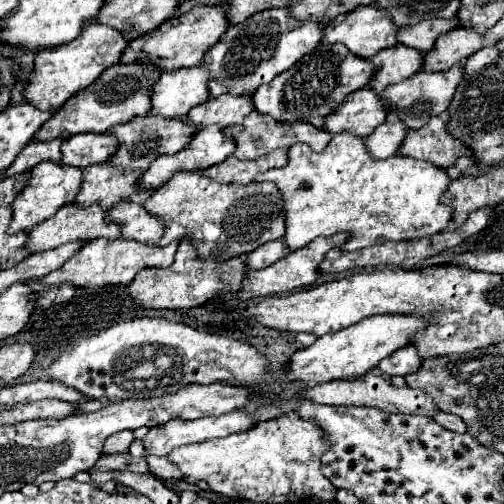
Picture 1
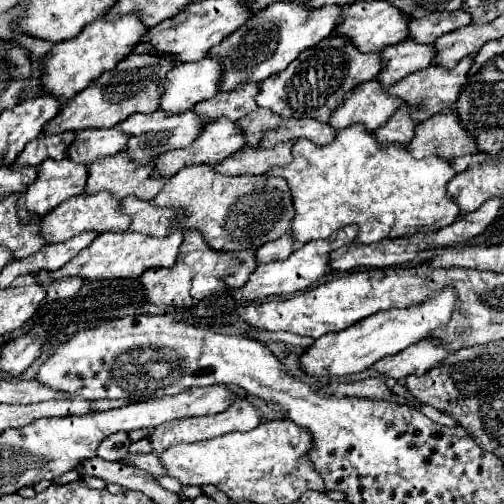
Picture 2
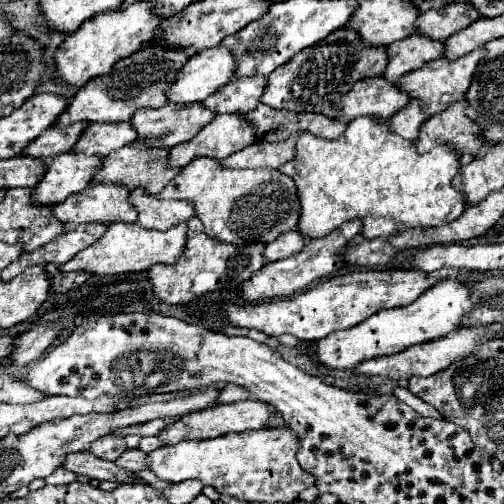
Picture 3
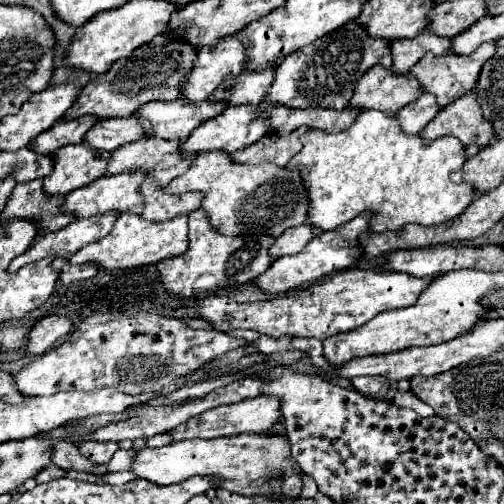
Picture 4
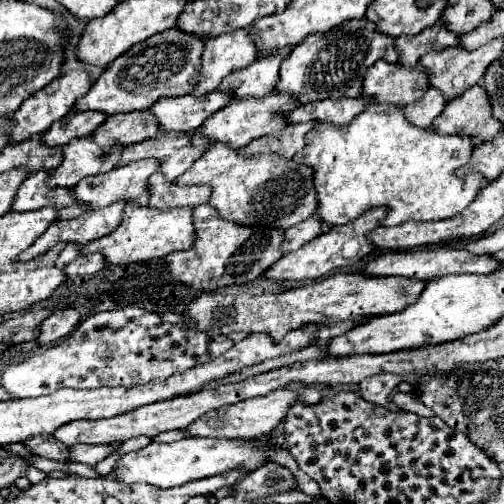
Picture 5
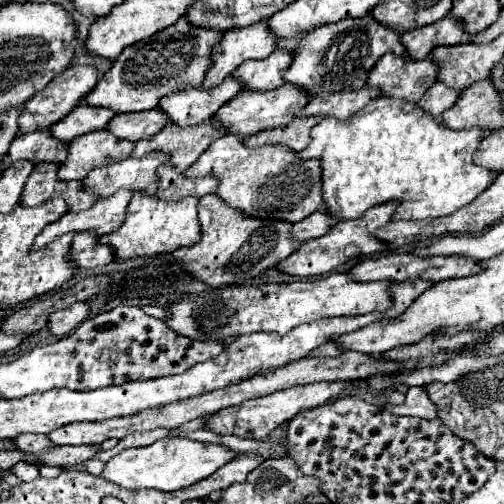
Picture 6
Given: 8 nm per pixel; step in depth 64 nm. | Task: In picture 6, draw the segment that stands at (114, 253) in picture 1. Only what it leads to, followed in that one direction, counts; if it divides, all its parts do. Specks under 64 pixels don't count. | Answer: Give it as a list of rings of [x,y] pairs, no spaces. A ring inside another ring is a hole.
[[[136,192],[128,204],[128,216],[124,224],[112,232],[98,238],[98,244],[108,244],[116,250],[118,258],[154,256],[160,252],[174,252],[180,246],[192,246],[200,240],[202,228],[198,222],[198,198],[184,196],[178,202],[168,202],[146,192]]]

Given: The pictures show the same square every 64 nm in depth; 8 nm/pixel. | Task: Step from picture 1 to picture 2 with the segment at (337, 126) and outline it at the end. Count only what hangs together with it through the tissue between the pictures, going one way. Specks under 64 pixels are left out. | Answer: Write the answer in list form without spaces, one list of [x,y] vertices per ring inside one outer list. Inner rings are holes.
[[[376,80],[364,82],[364,84],[358,84],[356,88],[352,88],[352,92],[348,92],[348,96],[344,96],[344,102],[332,114],[330,124],[336,126],[338,130],[342,130],[356,122],[362,122],[368,130],[376,130],[402,104],[404,104],[402,98],[388,94],[388,90],[384,90],[380,86],[380,82],[376,82]]]

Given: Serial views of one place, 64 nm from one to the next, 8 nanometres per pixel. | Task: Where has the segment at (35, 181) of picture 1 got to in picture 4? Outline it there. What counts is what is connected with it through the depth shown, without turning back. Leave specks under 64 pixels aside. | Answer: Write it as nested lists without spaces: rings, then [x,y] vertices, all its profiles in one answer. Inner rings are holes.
[[[84,142],[68,144],[54,152],[54,170],[44,178],[44,190],[48,194],[68,194],[80,184],[106,174],[112,152],[88,148]]]

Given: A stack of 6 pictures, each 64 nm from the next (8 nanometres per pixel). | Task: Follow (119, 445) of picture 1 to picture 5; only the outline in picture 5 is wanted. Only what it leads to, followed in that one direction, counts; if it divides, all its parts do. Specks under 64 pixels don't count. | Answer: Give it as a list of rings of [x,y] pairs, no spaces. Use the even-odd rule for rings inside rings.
[[[76,444],[70,448],[70,462],[82,462],[88,466],[96,466],[102,458],[106,458],[112,452],[112,446],[102,444]]]

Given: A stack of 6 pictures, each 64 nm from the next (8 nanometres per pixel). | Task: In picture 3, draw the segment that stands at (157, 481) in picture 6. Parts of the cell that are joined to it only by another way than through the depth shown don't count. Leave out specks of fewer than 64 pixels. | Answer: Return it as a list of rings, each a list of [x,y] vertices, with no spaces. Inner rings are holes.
[[[262,428],[238,432],[210,440],[182,440],[176,446],[162,446],[146,456],[148,470],[166,482],[196,478],[214,486],[220,494],[230,494],[246,502],[294,502],[298,494],[314,484],[296,460],[298,440],[290,428]]]

